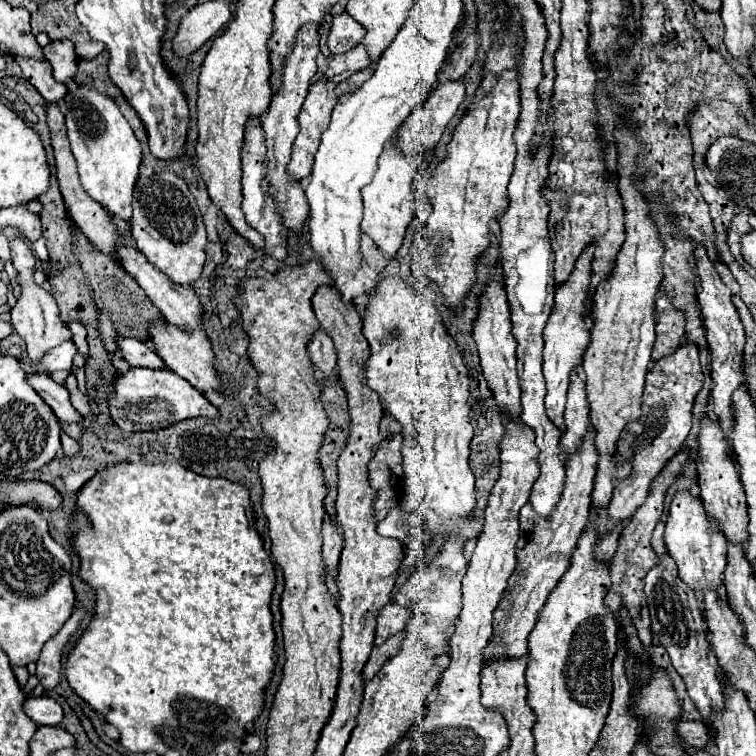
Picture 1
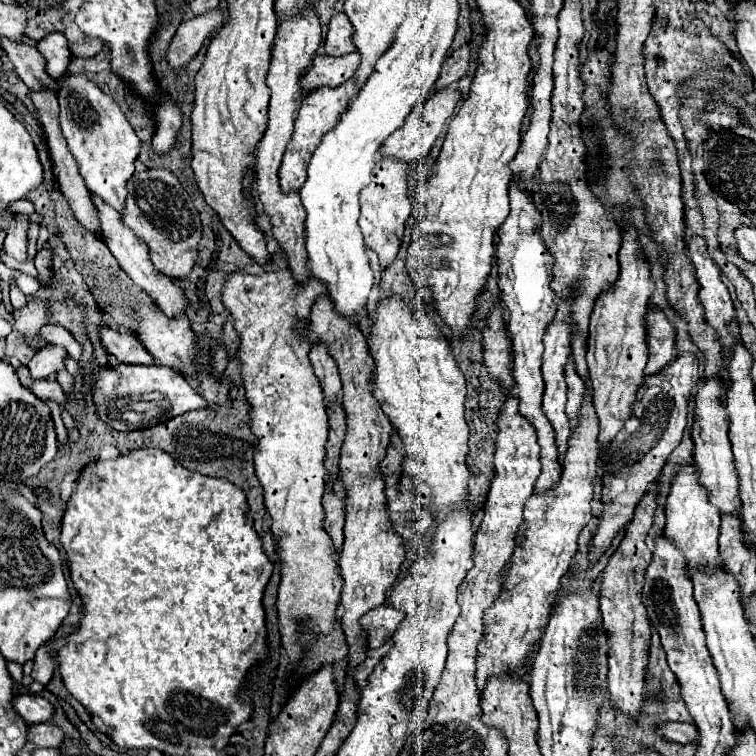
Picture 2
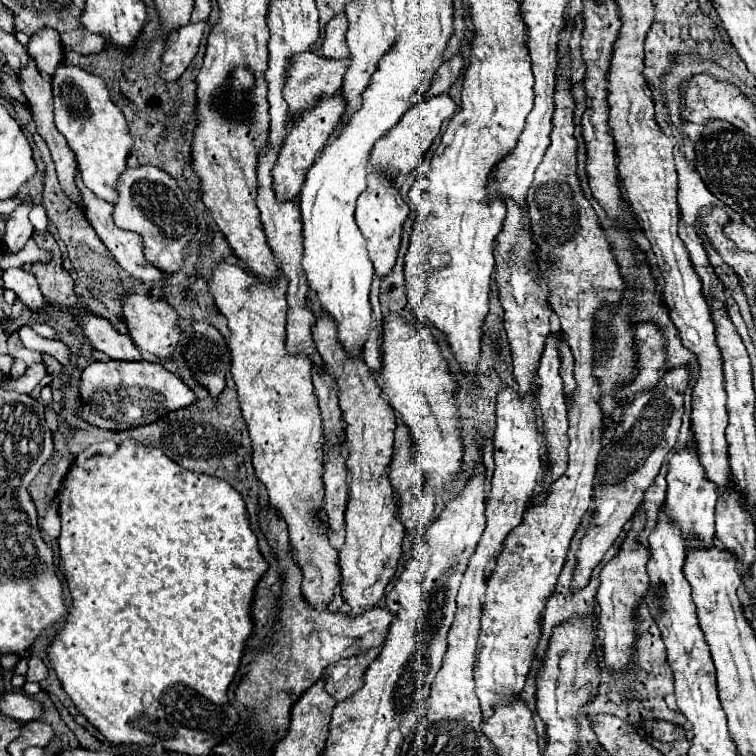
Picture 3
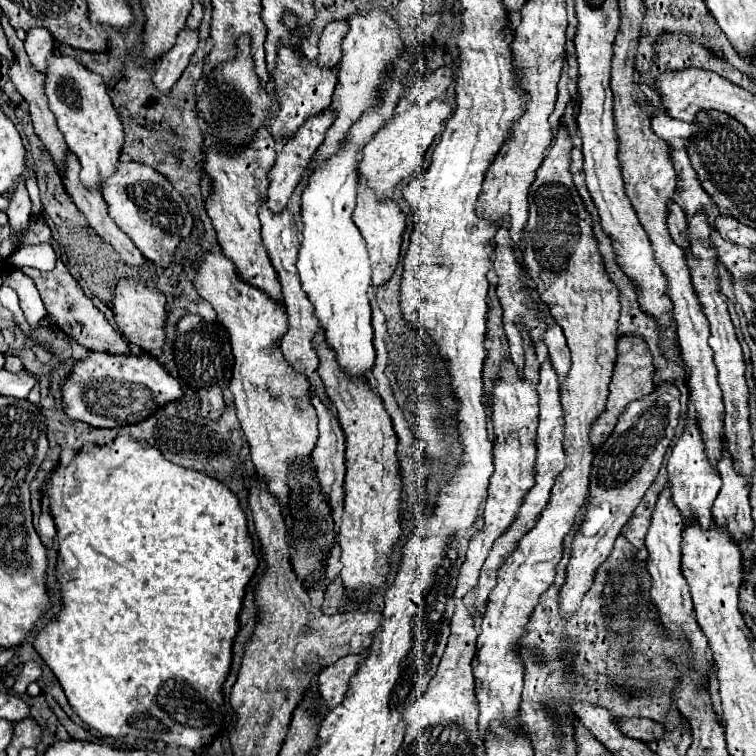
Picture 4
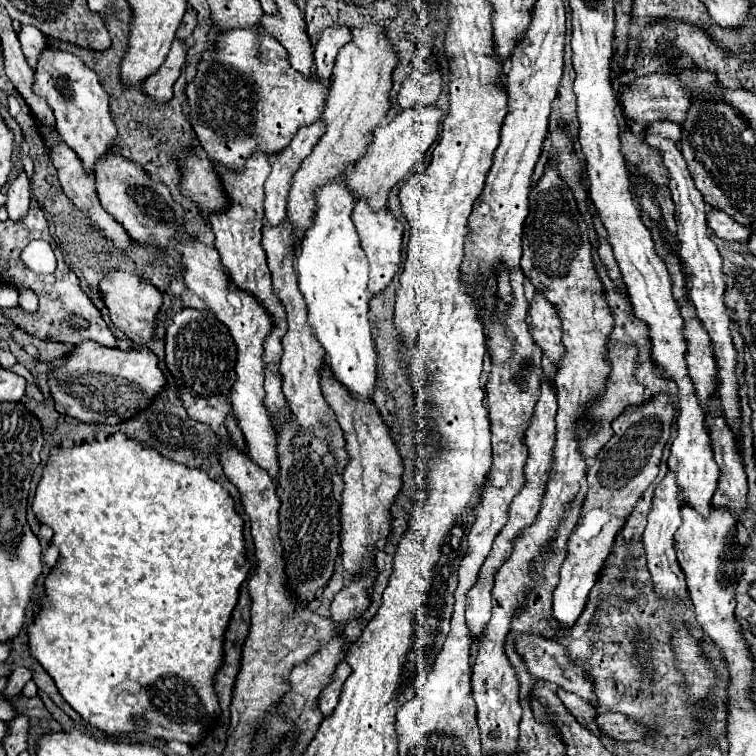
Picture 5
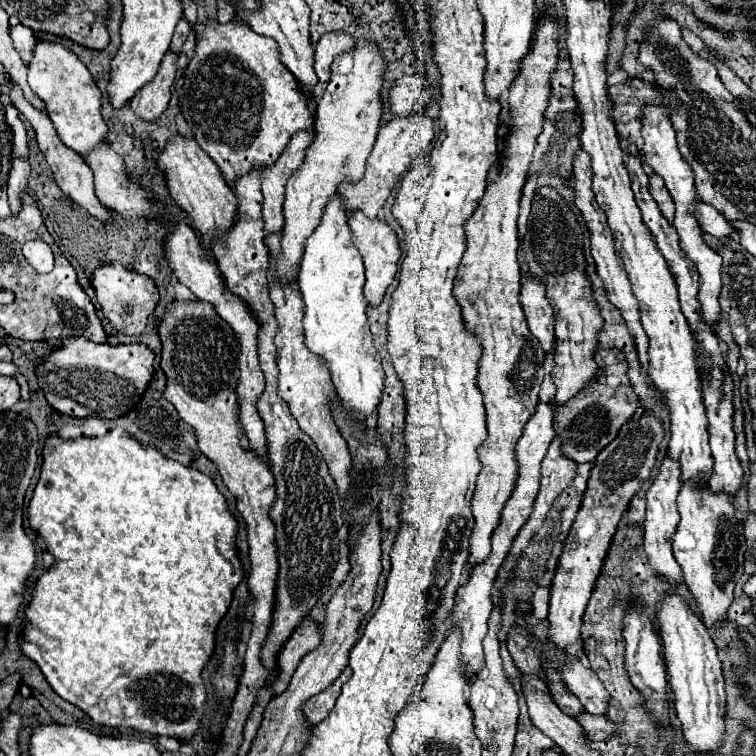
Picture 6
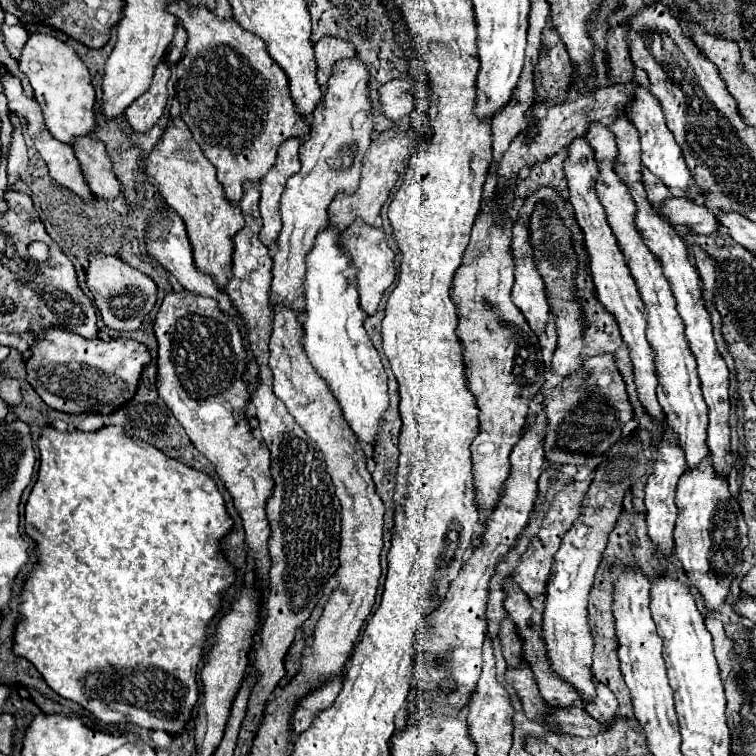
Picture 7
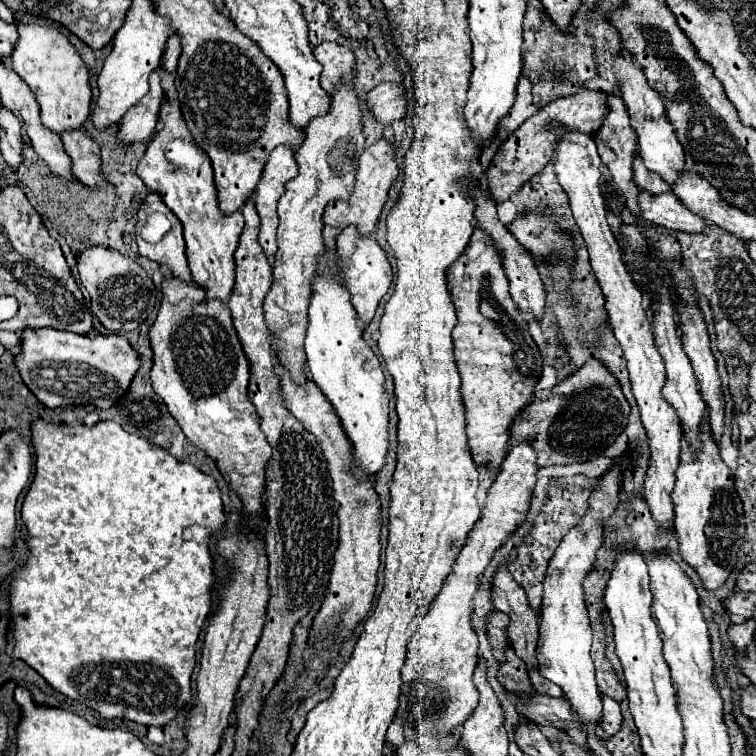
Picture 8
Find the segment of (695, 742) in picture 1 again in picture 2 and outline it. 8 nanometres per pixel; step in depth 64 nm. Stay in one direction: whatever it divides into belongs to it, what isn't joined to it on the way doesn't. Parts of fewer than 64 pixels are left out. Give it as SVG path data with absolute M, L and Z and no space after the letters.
M664 722L658 726L658 732L672 742L678 744L690 744L698 740L698 732L696 732L696 724L688 724L688 722Z

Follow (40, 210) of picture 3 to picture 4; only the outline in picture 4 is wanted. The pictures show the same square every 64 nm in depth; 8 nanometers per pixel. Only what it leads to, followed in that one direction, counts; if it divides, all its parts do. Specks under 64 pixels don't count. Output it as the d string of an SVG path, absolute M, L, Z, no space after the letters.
M33 175L31 176L27 181L26 181L26 188L28 190L30 199L32 201L32 209L31 209L31 215L32 216L37 216L40 212L40 209L42 207L40 195L39 195L39 188L37 185L37 180L36 176Z

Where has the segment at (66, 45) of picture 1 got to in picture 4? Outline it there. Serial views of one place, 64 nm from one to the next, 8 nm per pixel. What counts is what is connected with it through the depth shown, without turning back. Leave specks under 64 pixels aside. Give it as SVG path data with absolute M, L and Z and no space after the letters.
M32 28L26 32L24 46L32 66L38 72L44 72L44 68L48 68L48 56L54 56L56 52L54 36L46 28Z

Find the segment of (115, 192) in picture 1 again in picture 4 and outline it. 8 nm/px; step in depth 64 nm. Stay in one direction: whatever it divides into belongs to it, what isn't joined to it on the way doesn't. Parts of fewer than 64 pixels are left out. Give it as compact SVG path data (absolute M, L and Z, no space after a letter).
M54 54L48 60L46 70L46 96L50 110L56 116L58 130L64 134L70 152L74 152L82 164L82 184L94 192L102 192L102 182L116 172L116 164L120 162L120 152L126 140L122 120L108 96L104 80L70 56Z

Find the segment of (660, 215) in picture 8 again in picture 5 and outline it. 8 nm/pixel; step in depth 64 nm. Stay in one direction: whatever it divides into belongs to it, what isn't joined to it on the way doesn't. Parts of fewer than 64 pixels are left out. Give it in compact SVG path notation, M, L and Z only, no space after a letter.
M712 210L708 214L708 226L714 230L714 234L728 242L748 242L748 236L752 236L750 228L736 224L728 214L720 210Z

